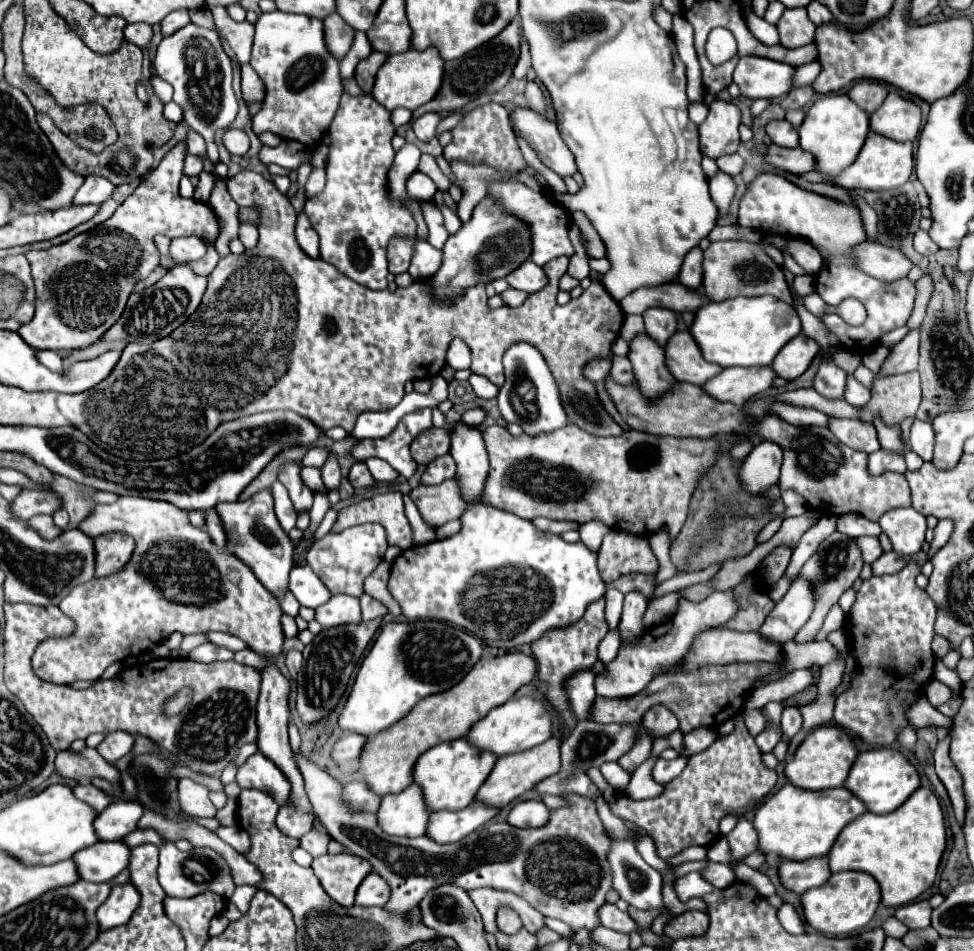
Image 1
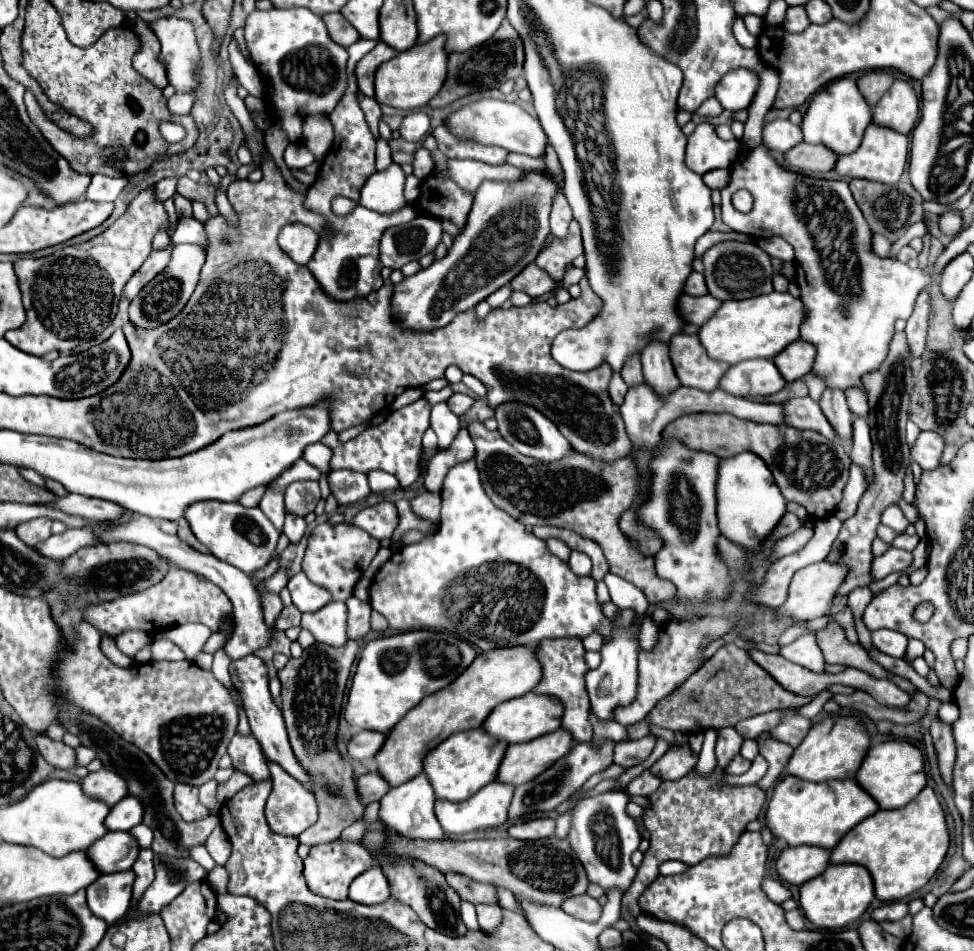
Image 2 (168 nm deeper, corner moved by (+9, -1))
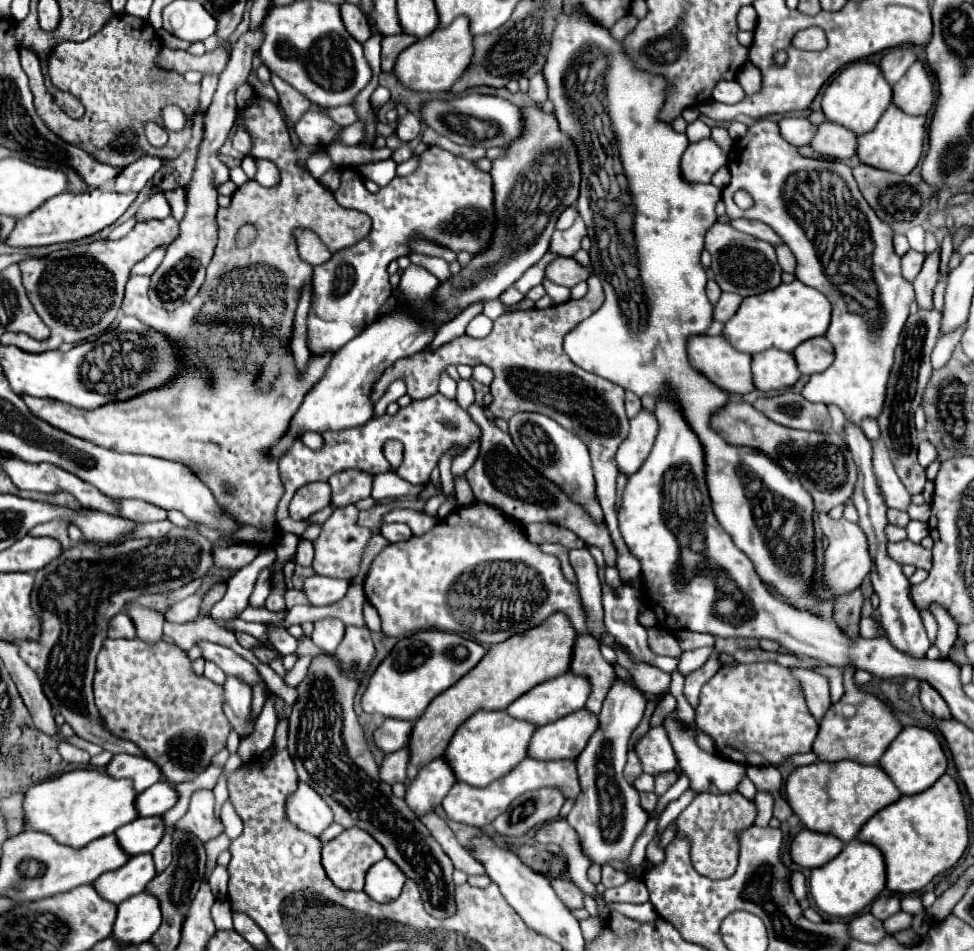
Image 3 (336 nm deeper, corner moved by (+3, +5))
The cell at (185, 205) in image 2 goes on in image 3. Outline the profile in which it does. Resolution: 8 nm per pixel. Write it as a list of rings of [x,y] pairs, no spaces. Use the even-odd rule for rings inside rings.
[[[176,188],[176,190],[166,192],[166,198],[172,206],[172,216],[180,222],[186,214],[186,192],[184,192],[184,188]]]

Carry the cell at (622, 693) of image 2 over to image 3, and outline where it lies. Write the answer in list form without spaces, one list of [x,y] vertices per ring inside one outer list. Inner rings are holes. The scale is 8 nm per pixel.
[[[616,676],[604,698],[604,706],[598,716],[598,728],[576,760],[582,792],[566,820],[576,830],[586,858],[598,866],[626,862],[636,838],[642,834],[648,822],[648,812],[640,806],[638,792],[622,776],[626,752],[630,748],[630,734],[642,722],[644,708],[646,696],[642,690],[634,682],[626,682]]]

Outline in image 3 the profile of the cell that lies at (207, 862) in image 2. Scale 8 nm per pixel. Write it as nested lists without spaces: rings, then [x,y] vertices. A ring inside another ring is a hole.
[[[216,866],[208,878],[208,884],[218,900],[226,900],[226,884],[228,884],[228,872],[224,866]]]

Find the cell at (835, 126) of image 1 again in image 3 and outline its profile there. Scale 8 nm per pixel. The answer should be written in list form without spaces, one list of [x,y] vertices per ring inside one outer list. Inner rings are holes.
[[[856,62],[840,70],[826,86],[822,94],[822,112],[828,122],[836,122],[854,132],[856,136],[864,136],[866,132],[874,130],[876,122],[888,108],[890,100],[892,100],[892,88],[882,78],[878,66],[872,62]]]

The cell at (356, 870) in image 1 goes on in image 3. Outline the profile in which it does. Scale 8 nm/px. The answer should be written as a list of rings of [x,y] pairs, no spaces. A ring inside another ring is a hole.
[[[348,828],[340,836],[322,846],[322,868],[326,870],[326,876],[332,880],[332,884],[340,890],[362,890],[368,868],[384,856],[384,848],[366,830]]]

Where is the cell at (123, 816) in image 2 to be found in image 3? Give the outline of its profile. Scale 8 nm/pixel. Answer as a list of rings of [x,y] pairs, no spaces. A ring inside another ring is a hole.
[[[156,782],[148,790],[140,792],[134,800],[134,808],[138,810],[138,816],[160,816],[168,812],[178,800],[176,790],[166,782]]]

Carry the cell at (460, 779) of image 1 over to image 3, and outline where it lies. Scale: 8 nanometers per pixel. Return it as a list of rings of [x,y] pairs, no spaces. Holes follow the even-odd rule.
[[[480,710],[456,730],[444,752],[444,758],[458,782],[482,788],[508,774],[516,764],[520,764],[526,758],[528,742],[534,730],[536,728],[530,726],[528,722],[514,720],[506,712]]]

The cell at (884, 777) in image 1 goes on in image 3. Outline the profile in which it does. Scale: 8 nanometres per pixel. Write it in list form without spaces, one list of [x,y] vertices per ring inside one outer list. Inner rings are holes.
[[[918,726],[904,728],[888,746],[886,754],[880,758],[878,764],[886,774],[890,774],[890,780],[894,782],[894,786],[900,790],[902,796],[924,792],[946,772],[946,756],[936,734]]]

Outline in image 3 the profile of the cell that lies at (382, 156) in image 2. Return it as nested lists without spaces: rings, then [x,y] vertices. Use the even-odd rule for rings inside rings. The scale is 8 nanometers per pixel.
[[[392,158],[388,160],[380,160],[380,162],[372,162],[368,166],[358,166],[356,170],[366,178],[376,182],[378,186],[386,186],[394,176],[396,176],[396,162]]]

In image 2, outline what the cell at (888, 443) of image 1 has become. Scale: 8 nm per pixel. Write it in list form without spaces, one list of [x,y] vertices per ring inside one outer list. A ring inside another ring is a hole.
[[[896,332],[890,344],[890,352],[886,356],[886,360],[882,362],[882,366],[868,374],[864,380],[864,386],[868,390],[868,404],[870,404],[870,416],[868,416],[868,424],[870,424],[870,434],[872,434],[872,444],[874,444],[874,472],[876,472],[876,484],[864,492],[860,504],[858,504],[858,512],[844,522],[830,556],[826,558],[828,562],[844,562],[850,572],[844,580],[844,584],[840,586],[838,594],[850,594],[854,588],[860,586],[868,586],[872,584],[872,574],[870,574],[870,566],[872,566],[872,540],[876,538],[876,528],[880,522],[880,514],[882,510],[892,504],[892,502],[900,502],[902,500],[902,492],[904,492],[904,472],[910,466],[910,446],[906,442],[906,422],[908,422],[908,408],[910,408],[910,394],[914,388],[914,376],[912,376],[912,368],[910,368],[910,360],[912,356],[908,356],[908,340],[904,336],[904,332]]]

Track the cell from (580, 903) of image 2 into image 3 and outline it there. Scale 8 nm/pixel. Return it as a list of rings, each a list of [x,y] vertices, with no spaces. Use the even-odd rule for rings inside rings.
[[[554,880],[552,882],[558,898],[562,898],[562,902],[566,902],[566,906],[574,908],[584,908],[584,892],[572,882],[572,880]]]

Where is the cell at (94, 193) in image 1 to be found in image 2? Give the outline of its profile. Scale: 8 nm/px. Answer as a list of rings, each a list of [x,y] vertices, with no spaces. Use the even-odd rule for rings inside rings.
[[[94,174],[86,190],[86,198],[94,202],[114,202],[120,196],[120,192],[126,188],[128,182],[130,182],[130,176]]]

